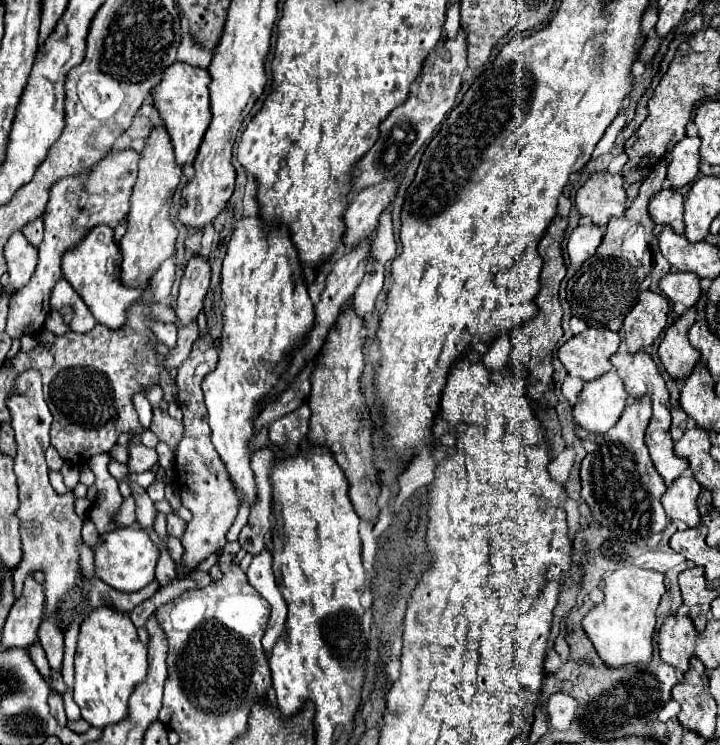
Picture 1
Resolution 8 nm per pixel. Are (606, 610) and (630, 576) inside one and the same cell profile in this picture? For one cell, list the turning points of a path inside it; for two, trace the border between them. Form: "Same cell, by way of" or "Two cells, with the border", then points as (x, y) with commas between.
Same cell, by way of (619, 589)

